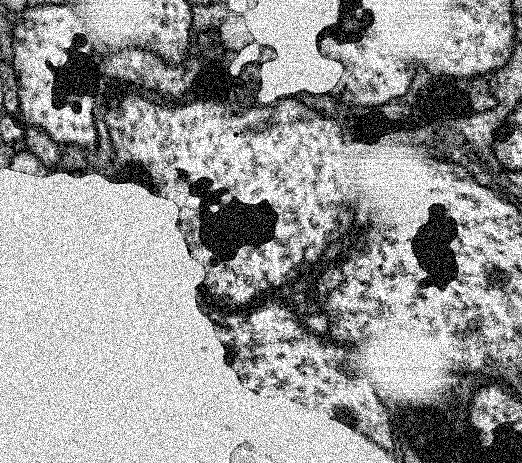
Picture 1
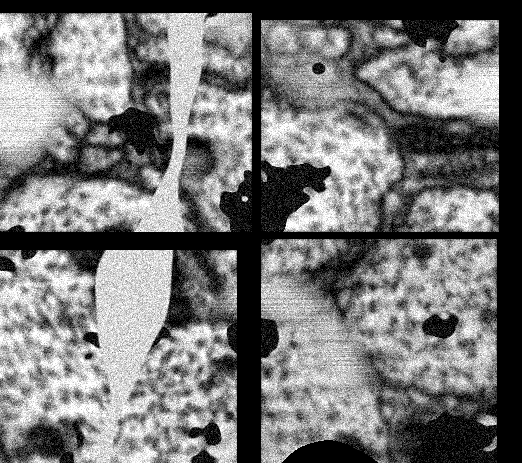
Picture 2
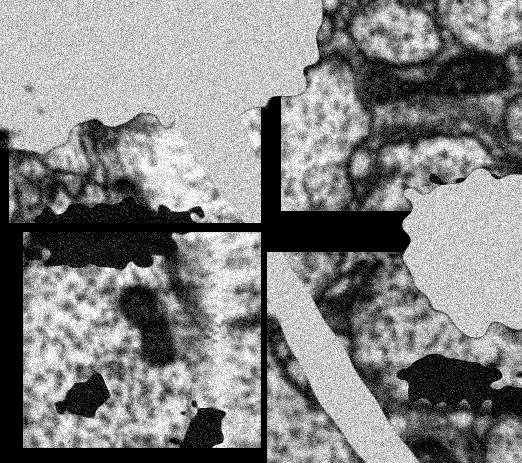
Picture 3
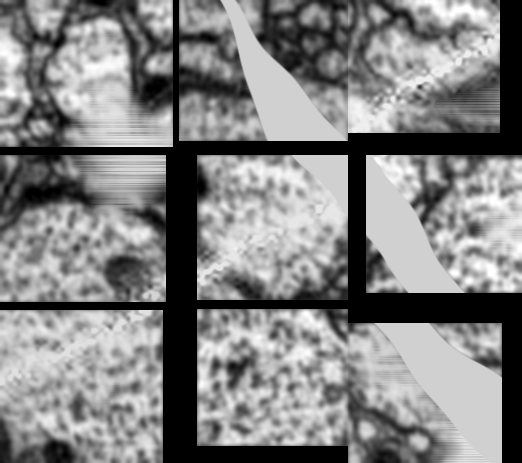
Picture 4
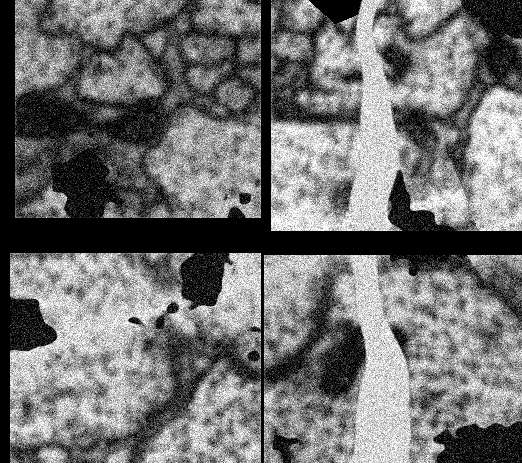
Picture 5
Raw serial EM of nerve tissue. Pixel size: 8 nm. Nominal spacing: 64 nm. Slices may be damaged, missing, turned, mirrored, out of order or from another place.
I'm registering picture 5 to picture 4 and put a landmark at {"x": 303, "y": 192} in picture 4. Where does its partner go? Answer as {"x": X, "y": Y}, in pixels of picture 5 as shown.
{"x": 242, "y": 184}

